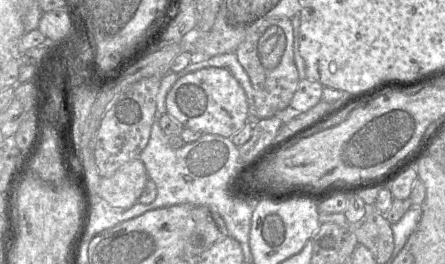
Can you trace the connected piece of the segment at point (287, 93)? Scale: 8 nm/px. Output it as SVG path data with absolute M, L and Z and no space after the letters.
M291 18L262 19L250 27L235 51L237 59L251 81L254 97L249 105L251 119L264 119L284 111L297 90L300 78L294 60L294 34Z

